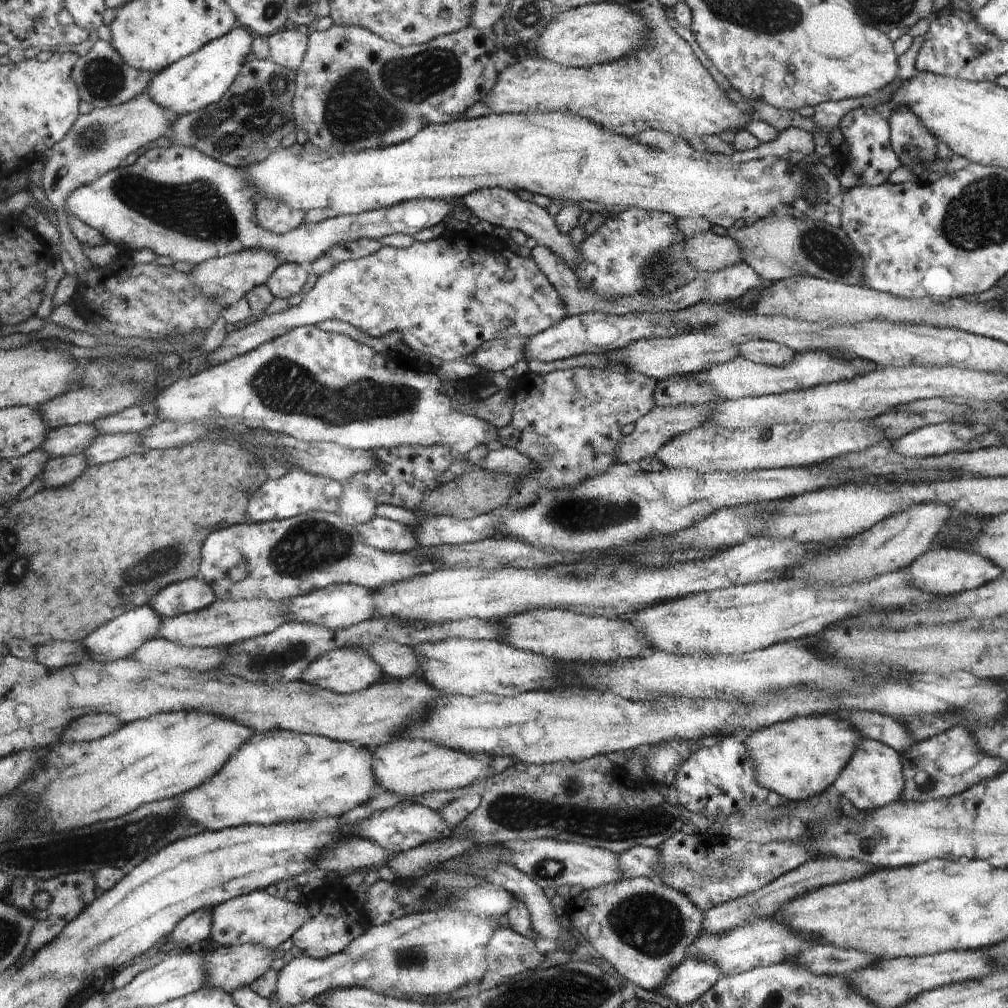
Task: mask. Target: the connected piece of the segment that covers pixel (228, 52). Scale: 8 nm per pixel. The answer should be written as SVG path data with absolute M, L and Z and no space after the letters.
M239 25L218 42L209 42L202 50L157 73L148 92L157 103L170 110L174 116L208 109L214 103L220 102L241 76L245 68L246 56L250 52L250 44L253 42L248 29Z

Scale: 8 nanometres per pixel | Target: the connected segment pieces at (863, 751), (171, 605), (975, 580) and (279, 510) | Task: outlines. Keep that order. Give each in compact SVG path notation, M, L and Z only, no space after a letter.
M861 737L856 752L833 785L838 795L848 798L860 812L878 810L900 800L900 792L905 788L904 763L886 743Z
M200 576L168 586L151 600L150 606L165 619L204 610L218 599L212 586Z
M942 547L929 549L924 556L918 557L906 570L914 585L920 587L925 593L937 595L938 597L947 597L948 595L980 588L988 581L1000 577L1003 571L996 563L982 555Z
M290 469L279 479L270 478L257 490L249 501L249 517L252 523L281 521L302 513L324 511L340 515L340 498L343 484L322 475L305 473L300 469Z

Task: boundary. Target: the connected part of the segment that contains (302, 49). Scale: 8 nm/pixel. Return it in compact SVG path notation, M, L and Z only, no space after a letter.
M288 25L267 37L271 61L280 66L297 71L307 49L308 36L300 33L298 28Z

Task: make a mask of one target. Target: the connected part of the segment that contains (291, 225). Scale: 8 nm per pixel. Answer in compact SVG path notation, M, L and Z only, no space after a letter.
M264 197L257 204L257 221L266 230L276 234L289 233L291 230L304 224L306 212L293 209L285 202Z

